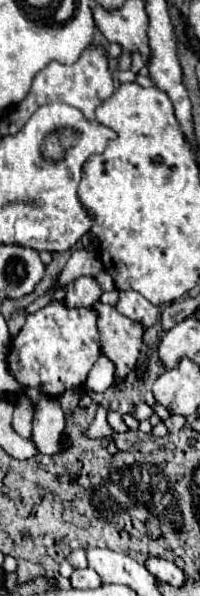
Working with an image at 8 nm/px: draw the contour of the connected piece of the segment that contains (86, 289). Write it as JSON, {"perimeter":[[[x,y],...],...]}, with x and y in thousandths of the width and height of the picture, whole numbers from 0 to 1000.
{"perimeter":[[[405,463],[335,477],[335,493],[315,500],[315,510],[335,517],[455,517],[505,500],[505,483],[475,466]]]}

